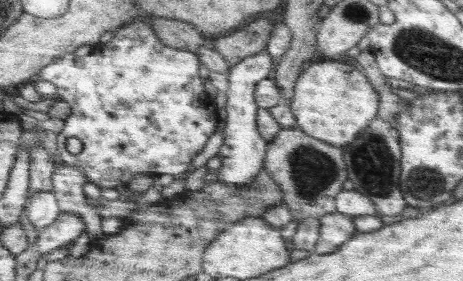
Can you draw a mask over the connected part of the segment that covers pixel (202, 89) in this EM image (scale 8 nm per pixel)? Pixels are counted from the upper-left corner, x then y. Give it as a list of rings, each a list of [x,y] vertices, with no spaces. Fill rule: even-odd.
[[[137,20],[119,27],[109,42],[101,45],[101,50],[84,57],[69,53],[43,67],[36,79],[55,84],[59,99],[71,107],[71,114],[64,120],[64,128],[57,134],[58,155],[63,163],[81,167],[89,183],[101,187],[101,190],[126,186],[139,174],[157,177],[189,172],[193,168],[193,158],[203,150],[219,121],[218,108],[206,80],[199,75],[199,66],[194,52],[161,43],[151,23]],[[71,136],[82,142],[82,151],[78,154],[70,154],[65,148],[65,142]]]

